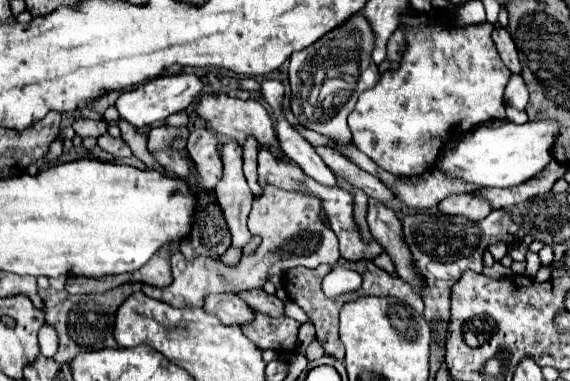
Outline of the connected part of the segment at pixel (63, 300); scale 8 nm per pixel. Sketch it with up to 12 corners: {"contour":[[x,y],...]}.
{"contour":[[40,290],[46,322],[60,338],[54,354],[116,348],[116,310],[136,290],[64,296]]}

